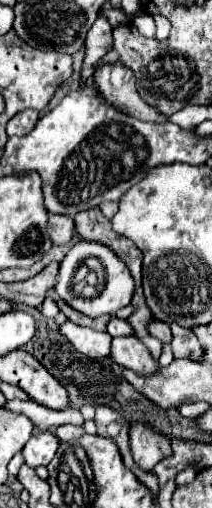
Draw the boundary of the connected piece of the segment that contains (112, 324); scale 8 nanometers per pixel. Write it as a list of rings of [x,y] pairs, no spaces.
[[[113,317],[111,321],[109,321],[109,325],[107,325],[107,333],[111,335],[111,337],[121,337],[121,335],[135,335],[135,331],[133,331],[133,327],[131,325],[127,325],[125,323],[125,319],[117,319],[117,317]]]

